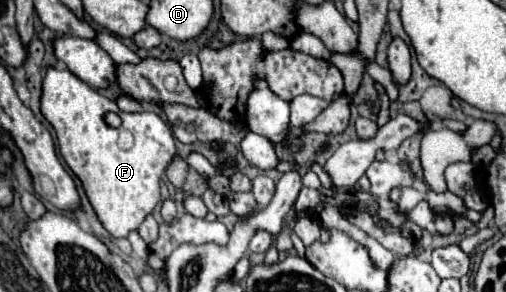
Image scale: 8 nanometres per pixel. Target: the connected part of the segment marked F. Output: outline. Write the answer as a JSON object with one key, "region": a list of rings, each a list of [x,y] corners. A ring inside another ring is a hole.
{"region":[[[52,66],[46,68],[42,84],[42,114],[54,126],[60,154],[80,178],[104,228],[116,238],[126,238],[160,200],[160,176],[176,154],[170,126],[154,112],[122,112],[114,100],[92,90],[92,86],[78,80],[70,70],[58,70]],[[108,112],[116,112],[122,118],[120,128],[112,128],[104,122]],[[122,130],[130,130],[134,136],[134,144],[128,150],[118,146],[118,134]]]}

